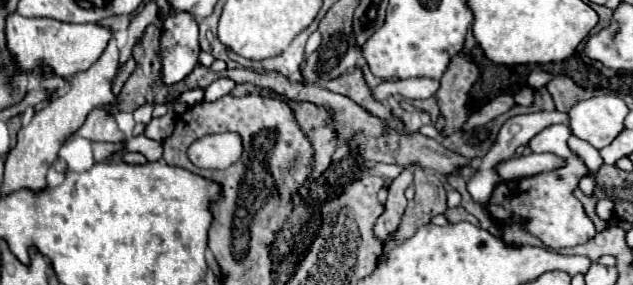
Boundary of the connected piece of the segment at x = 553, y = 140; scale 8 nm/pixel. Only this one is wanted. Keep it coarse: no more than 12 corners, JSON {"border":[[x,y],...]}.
{"border":[[549,125],[533,153],[565,161],[503,181],[487,213],[547,247],[575,247],[595,225],[573,195],[589,173],[569,149],[567,125]]}

